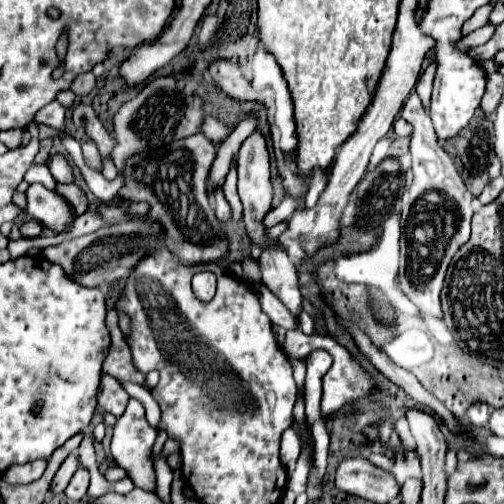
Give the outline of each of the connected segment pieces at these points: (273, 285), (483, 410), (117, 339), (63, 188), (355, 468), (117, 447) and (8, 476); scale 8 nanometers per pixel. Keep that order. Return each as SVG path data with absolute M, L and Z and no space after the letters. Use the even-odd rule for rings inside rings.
M271 245L259 259L263 285L279 297L279 301L297 317L301 313L301 293L297 283L295 263L279 245Z
M473 405L467 411L467 419L475 425L475 427L483 427L489 421L489 407L487 405Z
M115 309L107 311L105 323L107 323L109 333L111 333L111 347L109 347L109 353L107 353L105 361L103 361L103 371L113 375L121 383L133 381L133 383L141 385L145 381L145 375L137 373L137 369L133 367L129 345L125 343L125 337L123 337L123 333L119 329L119 317L117 317Z
M57 183L55 191L73 207L75 217L79 217L79 215L83 215L87 211L87 197L85 197L83 189L77 183L69 183L69 185Z
M361 457L345 459L339 465L335 485L373 503L389 503L401 493L401 485L391 473Z
M129 399L129 405L125 409L125 413L117 419L115 427L113 427L113 439L111 439L111 455L115 459L115 463L127 471L127 475L131 477L131 481L135 483L135 487L143 489L143 491L151 491L155 493L155 469L153 469L153 461L151 461L151 447L155 443L157 437L157 429L153 429L147 419L145 419L145 409L137 399Z
M37 459L33 463L25 463L25 465L15 465L7 473L3 473L1 479L11 485L27 485L27 483L37 481L43 475L45 465L47 465L45 459Z

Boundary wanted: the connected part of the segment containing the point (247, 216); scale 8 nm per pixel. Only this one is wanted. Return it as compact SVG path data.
M255 131L249 139L245 139L239 159L237 159L237 171L239 171L239 197L243 203L243 219L245 219L245 229L247 235L251 239L253 245L263 245L269 243L271 239L265 237L265 227L261 225L261 219L267 215L267 211L271 209L271 197L273 197L273 187L271 187L271 179L269 179L269 153L267 153L267 145L265 139L259 131Z

